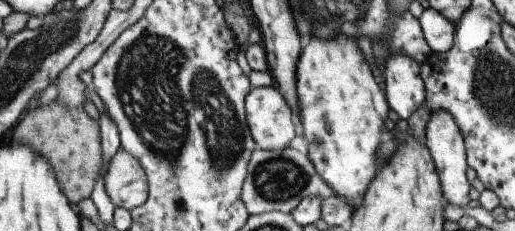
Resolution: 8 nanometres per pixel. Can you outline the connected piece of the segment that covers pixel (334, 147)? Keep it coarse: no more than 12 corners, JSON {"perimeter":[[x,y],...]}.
{"perimeter":[[355,41],[302,45],[294,132],[354,211],[390,109]]}

